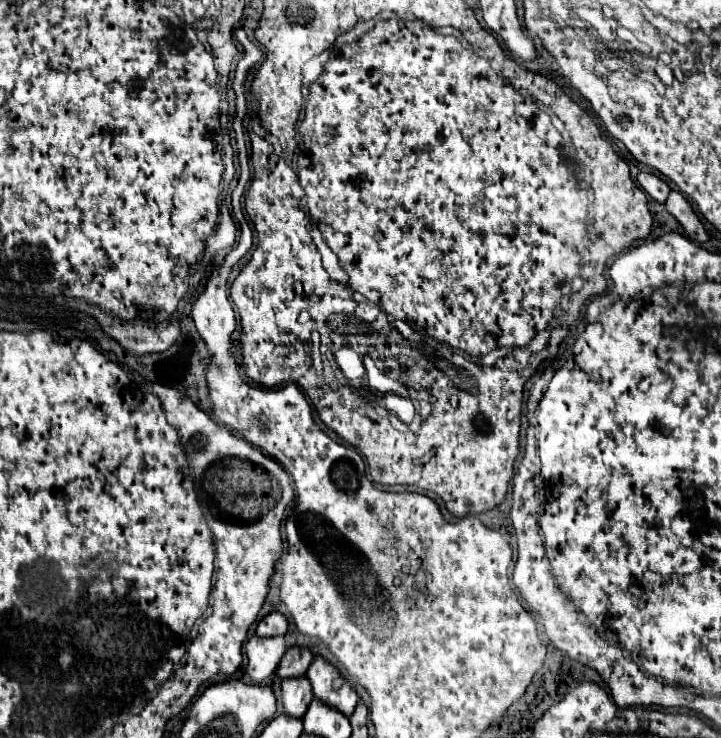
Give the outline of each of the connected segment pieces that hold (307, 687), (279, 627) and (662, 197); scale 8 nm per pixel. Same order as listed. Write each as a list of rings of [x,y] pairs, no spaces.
[[[306,676],[288,678],[282,682],[282,696],[284,696],[284,714],[302,718],[312,702],[312,684]]]
[[[270,612],[266,614],[260,622],[258,622],[258,628],[256,628],[256,634],[262,636],[262,638],[268,638],[268,636],[278,636],[278,634],[286,634],[288,630],[288,620],[282,612]]]
[[[640,172],[638,174],[638,182],[642,186],[642,190],[654,198],[656,202],[666,202],[668,194],[670,194],[670,186],[666,180],[662,180],[658,174],[650,174],[650,172]]]

